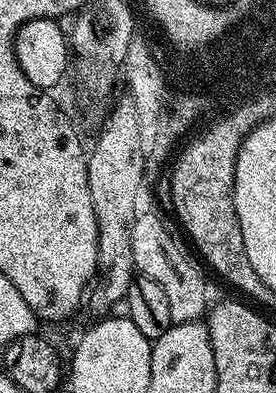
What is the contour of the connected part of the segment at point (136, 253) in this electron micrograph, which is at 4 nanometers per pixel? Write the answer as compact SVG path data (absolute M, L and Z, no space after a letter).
M138 212L135 223L131 227L131 255L134 270L140 276L159 283L163 295L167 295L167 307L171 311L174 325L201 321L206 316L210 301L208 295L205 294L202 266L196 260L193 262L181 250L180 243L173 238L172 231L165 226L165 221L159 214Z

